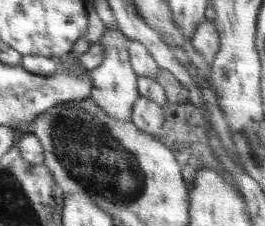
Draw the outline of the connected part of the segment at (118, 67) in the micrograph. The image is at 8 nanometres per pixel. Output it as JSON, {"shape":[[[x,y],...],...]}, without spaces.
{"shape":[[[119,27],[96,33],[95,40],[98,41],[98,45],[100,42],[104,45],[104,60],[95,70],[89,71],[94,85],[92,85],[92,91],[88,98],[92,102],[96,102],[96,106],[100,106],[100,109],[104,110],[110,118],[114,118],[118,122],[130,122],[134,103],[141,95],[137,91],[138,76],[134,74],[129,61],[127,49],[129,41]]]}

